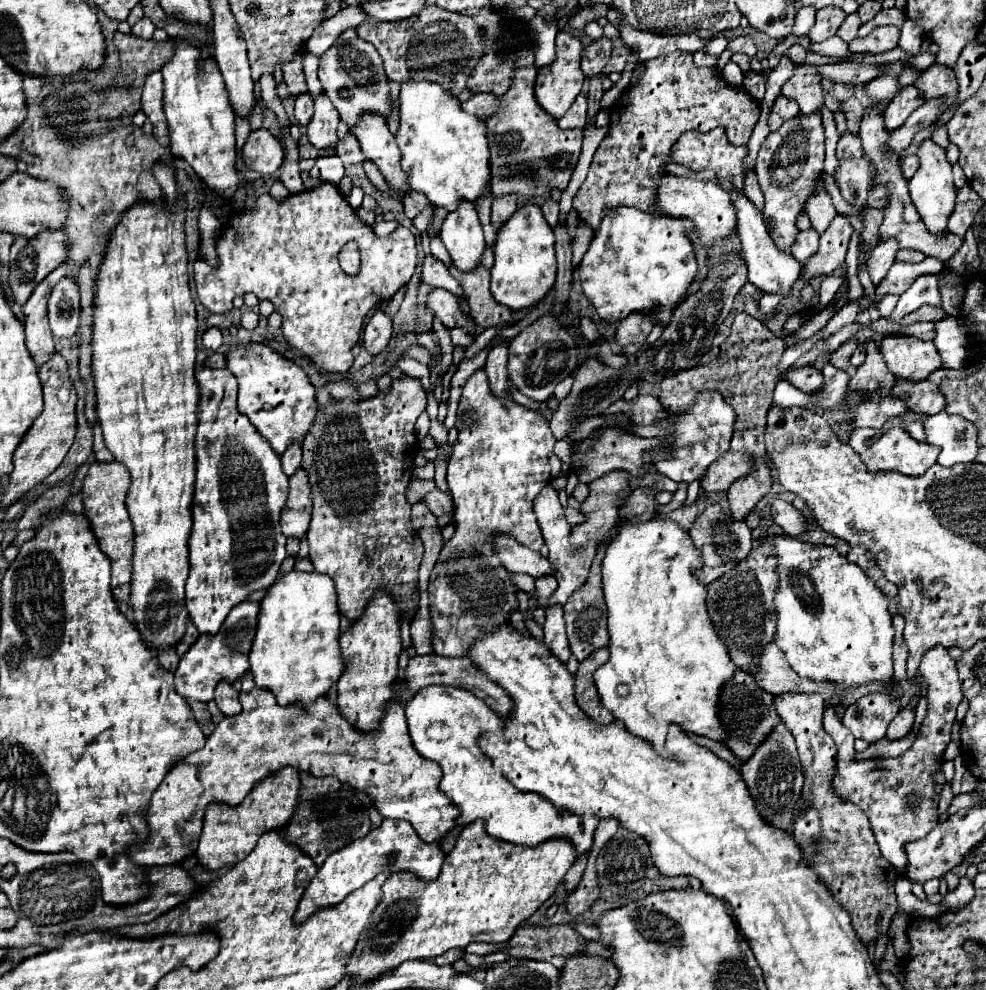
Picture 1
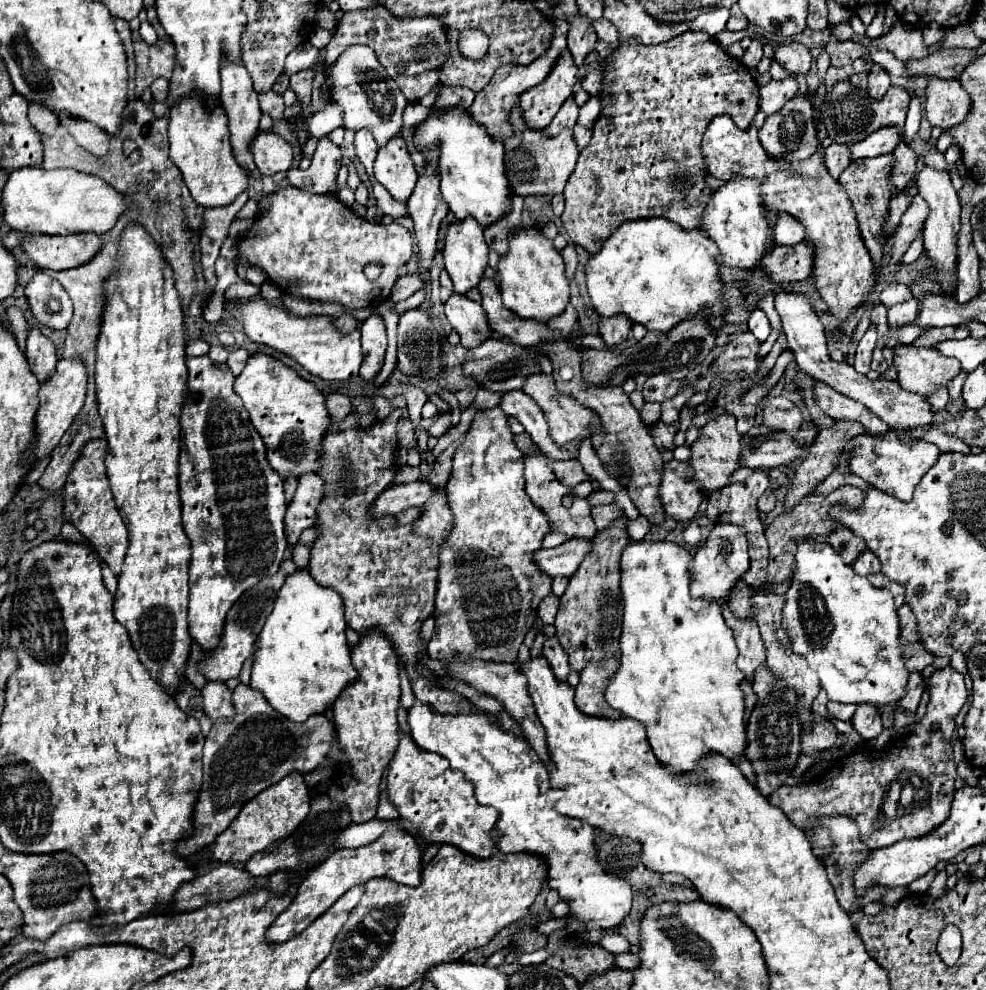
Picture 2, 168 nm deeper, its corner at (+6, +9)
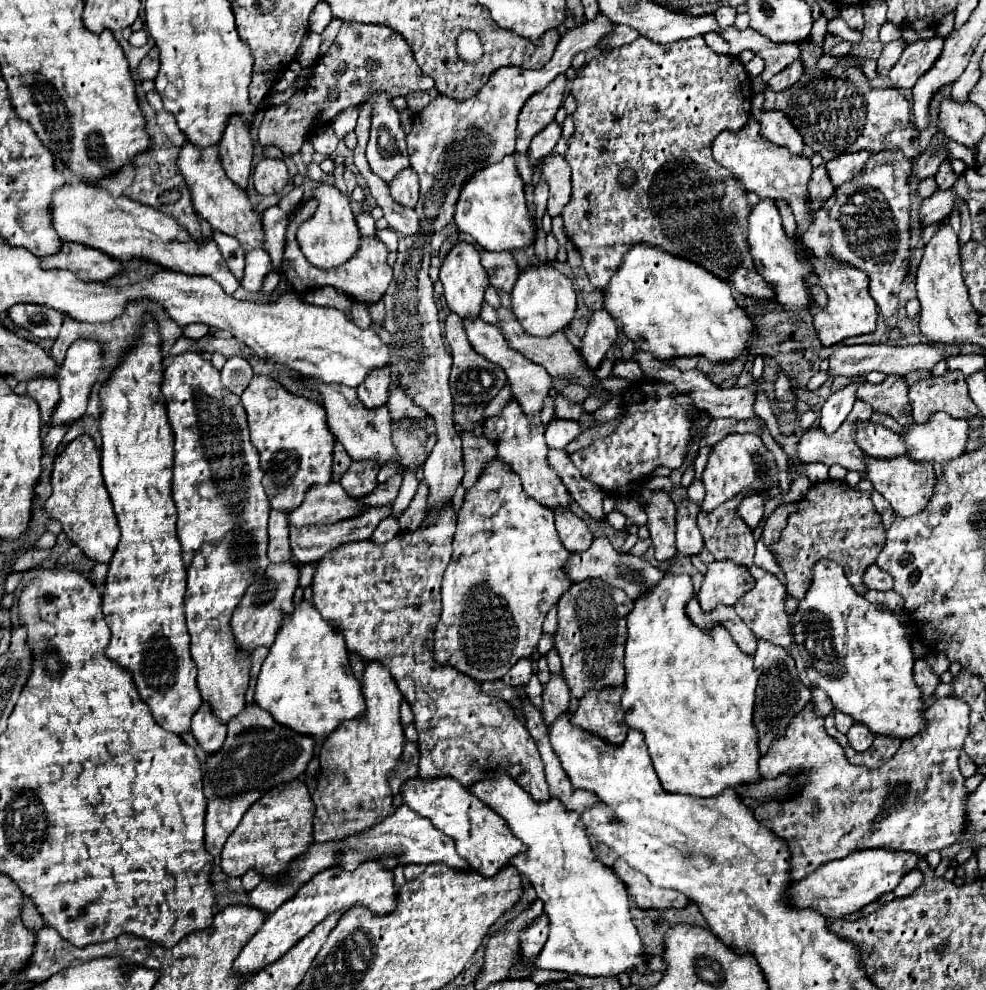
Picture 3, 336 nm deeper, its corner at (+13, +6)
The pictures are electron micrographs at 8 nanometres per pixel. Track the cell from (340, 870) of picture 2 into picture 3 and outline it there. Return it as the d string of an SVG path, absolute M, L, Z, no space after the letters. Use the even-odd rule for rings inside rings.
M367 862L361 864L355 872L343 872L339 868L327 868L319 872L319 876L313 876L283 908L277 908L275 912L267 914L265 924L259 928L259 932L247 942L247 946L239 952L235 958L235 972L237 974L257 974L265 966L279 960L285 952L289 952L301 938L305 938L317 924L321 924L329 914L333 912L347 912L353 906L369 908L377 916L387 916L397 904L395 886L393 886L393 872L383 870L379 862Z

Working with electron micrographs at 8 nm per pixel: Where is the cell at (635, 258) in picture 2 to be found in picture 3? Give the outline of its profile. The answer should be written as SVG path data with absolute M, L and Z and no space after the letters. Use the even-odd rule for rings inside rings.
M633 246L611 278L603 298L603 308L623 322L623 330L635 342L635 348L651 352L659 360L705 356L709 362L719 364L733 362L751 348L755 326L735 302L731 286L711 276L705 268L667 256L659 248Z

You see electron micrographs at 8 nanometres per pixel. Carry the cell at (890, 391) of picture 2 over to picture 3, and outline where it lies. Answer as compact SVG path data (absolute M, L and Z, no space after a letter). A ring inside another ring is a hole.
M937 412L927 424L909 424L909 432L901 434L909 458L915 462L947 464L967 452L969 426L965 420L955 420Z

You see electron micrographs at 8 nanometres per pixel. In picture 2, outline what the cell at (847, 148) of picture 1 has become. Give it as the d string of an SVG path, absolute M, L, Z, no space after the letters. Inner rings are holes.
M830 143L826 149L826 169L834 179L840 177L840 173L850 165L850 145L840 145L840 143Z

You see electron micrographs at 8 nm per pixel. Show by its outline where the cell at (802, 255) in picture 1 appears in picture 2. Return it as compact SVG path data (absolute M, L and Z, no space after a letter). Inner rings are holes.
M778 213L778 225L776 225L776 243L778 245L796 245L804 239L804 227L802 223L792 217L790 213Z

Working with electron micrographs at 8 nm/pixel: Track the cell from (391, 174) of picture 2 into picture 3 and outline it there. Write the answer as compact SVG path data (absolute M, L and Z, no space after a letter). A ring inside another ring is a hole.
M411 168L403 170L391 184L389 184L391 196L395 202L407 208L415 208L419 200L419 180Z

